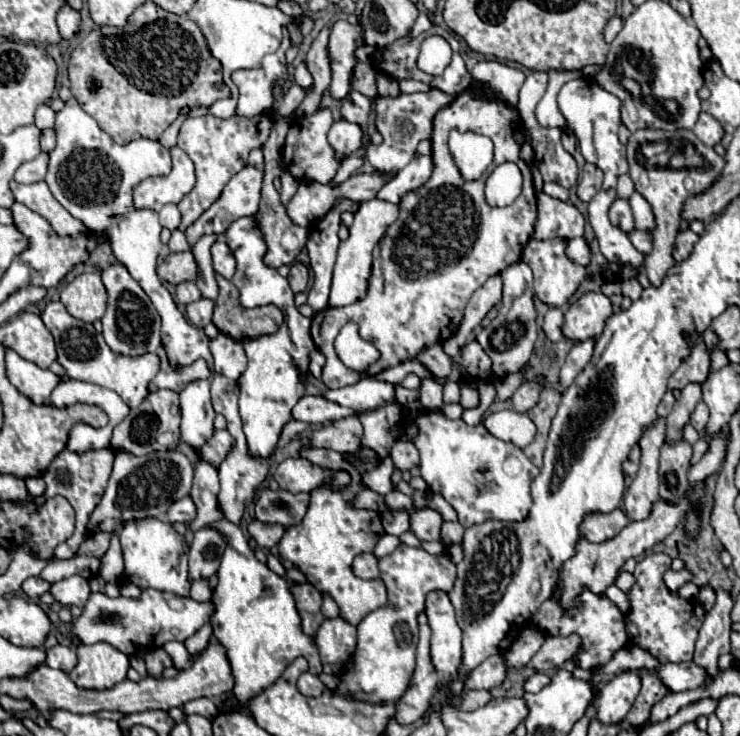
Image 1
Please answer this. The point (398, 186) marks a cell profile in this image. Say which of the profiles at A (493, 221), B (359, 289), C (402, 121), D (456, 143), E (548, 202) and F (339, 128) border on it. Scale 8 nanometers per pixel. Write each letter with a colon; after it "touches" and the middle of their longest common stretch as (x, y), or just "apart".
A: touches (424, 183)
B: touches (387, 200)
C: touches (406, 165)
D: apart
E: apart
F: apart

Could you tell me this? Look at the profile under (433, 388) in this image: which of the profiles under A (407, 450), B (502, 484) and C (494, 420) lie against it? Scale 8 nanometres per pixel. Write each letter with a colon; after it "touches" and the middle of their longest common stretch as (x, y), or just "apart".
A: apart
B: touches (431, 410)
C: apart

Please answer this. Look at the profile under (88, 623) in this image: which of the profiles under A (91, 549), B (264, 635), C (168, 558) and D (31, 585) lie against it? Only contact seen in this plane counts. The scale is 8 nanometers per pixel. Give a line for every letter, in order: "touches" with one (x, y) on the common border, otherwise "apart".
A: apart
B: touches (213, 610)
C: touches (166, 591)
D: apart

